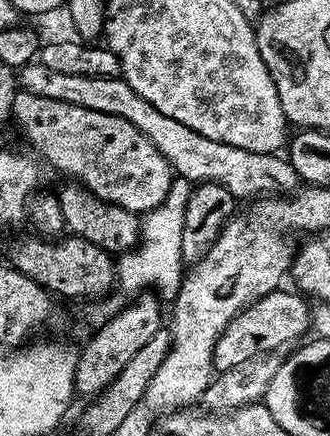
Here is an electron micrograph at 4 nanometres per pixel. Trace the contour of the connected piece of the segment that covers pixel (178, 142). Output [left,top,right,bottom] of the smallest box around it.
[16,60,300,200]

